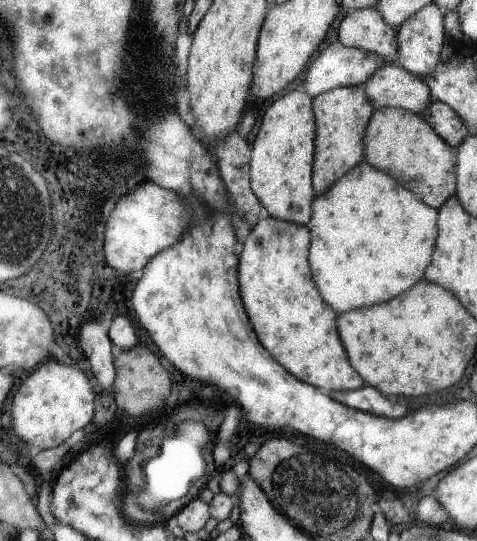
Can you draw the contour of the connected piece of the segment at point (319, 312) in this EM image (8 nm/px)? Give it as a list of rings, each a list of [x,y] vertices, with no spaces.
[[[263,214],[257,223],[253,225],[250,236],[247,236],[242,250],[242,296],[246,296],[246,308],[250,308],[250,320],[254,320],[254,332],[262,336],[262,346],[270,348],[274,352],[274,360],[278,364],[290,368],[298,380],[306,380],[308,384],[316,386],[332,393],[344,390],[344,392],[364,387],[364,380],[354,372],[353,366],[348,362],[348,353],[342,348],[342,342],[338,338],[336,328],[336,314],[334,310],[322,300],[312,270],[308,264],[308,246],[312,230],[307,225],[282,221],[272,216]]]

